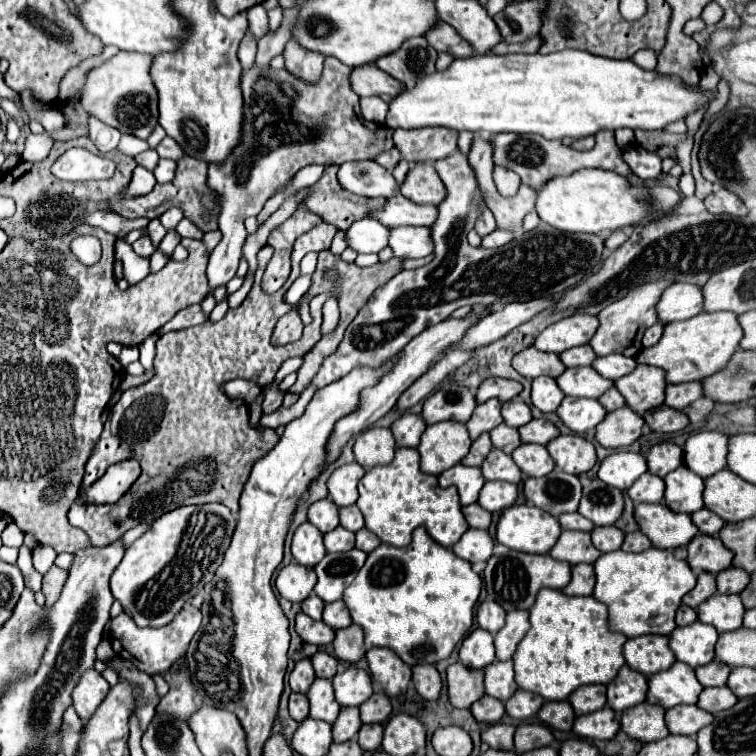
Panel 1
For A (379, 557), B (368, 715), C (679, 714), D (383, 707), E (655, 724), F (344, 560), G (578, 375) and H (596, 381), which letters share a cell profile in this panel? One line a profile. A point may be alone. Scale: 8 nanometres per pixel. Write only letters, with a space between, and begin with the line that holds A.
A
B D
C
E
F
G H

